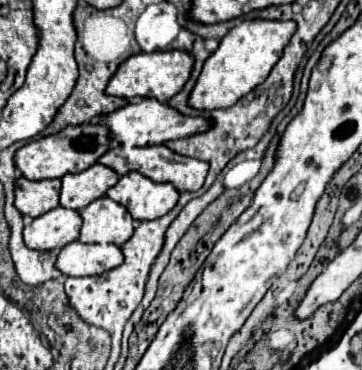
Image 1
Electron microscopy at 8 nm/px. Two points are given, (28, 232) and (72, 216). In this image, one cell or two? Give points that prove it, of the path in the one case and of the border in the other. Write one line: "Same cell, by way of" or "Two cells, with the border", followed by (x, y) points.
Same cell, by way of (57, 236)

